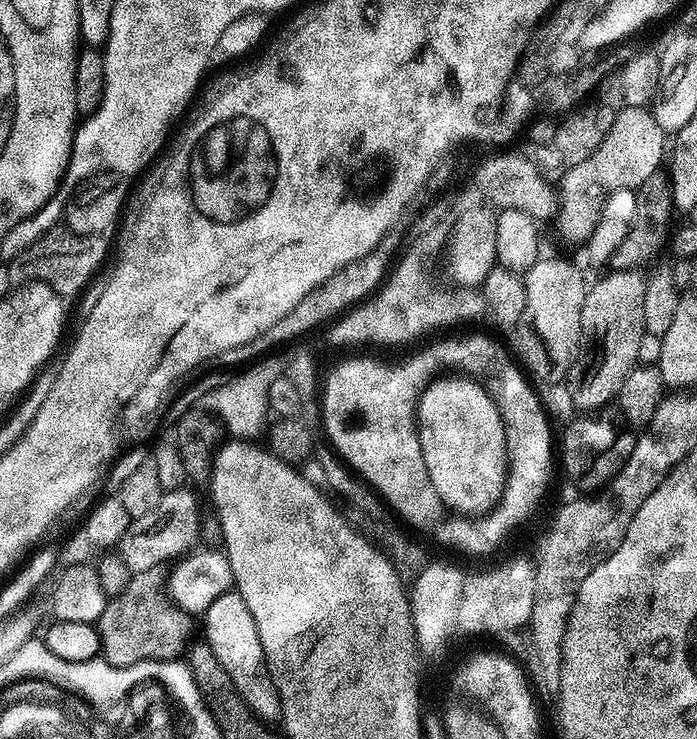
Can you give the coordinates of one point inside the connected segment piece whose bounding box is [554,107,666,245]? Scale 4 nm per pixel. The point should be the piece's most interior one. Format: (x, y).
(633, 149)

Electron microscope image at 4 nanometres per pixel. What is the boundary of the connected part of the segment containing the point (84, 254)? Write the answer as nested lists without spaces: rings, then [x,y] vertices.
[[[63,226],[54,227],[19,252],[13,260],[7,261],[8,279],[12,282],[48,284],[62,298],[76,296],[87,286],[88,279],[104,260],[102,241],[100,236],[79,236]]]

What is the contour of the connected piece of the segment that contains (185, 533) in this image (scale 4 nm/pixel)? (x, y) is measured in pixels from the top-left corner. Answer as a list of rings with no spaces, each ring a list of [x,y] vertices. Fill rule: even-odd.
[[[182,487],[175,492],[165,492],[162,502],[158,502],[150,514],[132,521],[127,534],[120,540],[118,555],[134,574],[160,568],[167,560],[175,561],[197,547],[202,536],[202,511],[196,505],[195,494],[188,491],[187,487]]]

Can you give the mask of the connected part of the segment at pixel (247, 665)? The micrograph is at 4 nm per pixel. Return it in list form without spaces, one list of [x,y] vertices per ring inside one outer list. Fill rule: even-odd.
[[[233,590],[214,598],[202,614],[204,620],[203,639],[214,650],[214,658],[222,662],[222,670],[230,674],[236,691],[239,692],[253,712],[265,722],[276,722],[281,719],[280,695],[268,672],[268,663],[264,660],[262,638],[258,638],[258,626],[254,626],[254,614],[242,602],[240,593]]]

